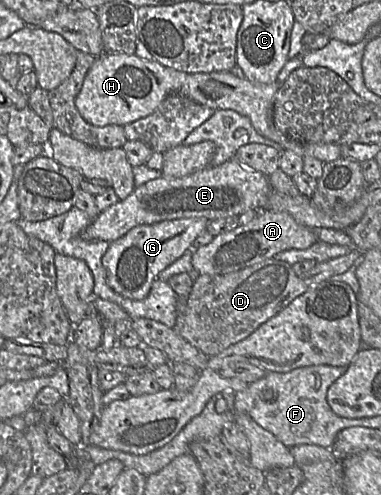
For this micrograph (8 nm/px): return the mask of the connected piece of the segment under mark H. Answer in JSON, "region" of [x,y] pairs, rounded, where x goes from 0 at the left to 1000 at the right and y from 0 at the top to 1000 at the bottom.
{"region":[[[273,105],[252,115],[234,139],[197,200],[197,214],[213,234],[247,255],[328,255],[394,232],[444,190],[467,188],[556,220],[609,220],[648,234],[677,269],[790,317],[819,315],[850,329],[892,319],[890,291],[795,291],[759,279],[724,257],[714,222],[732,176],[727,164],[706,170],[664,166],[606,143],[486,147],[354,109]]]}

